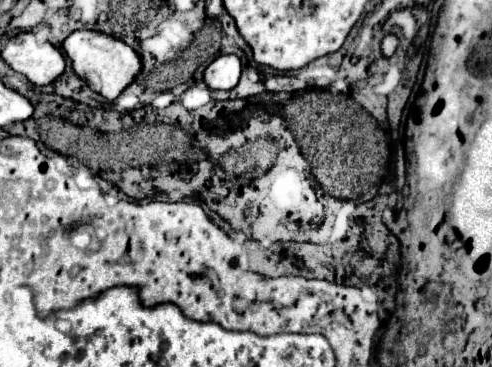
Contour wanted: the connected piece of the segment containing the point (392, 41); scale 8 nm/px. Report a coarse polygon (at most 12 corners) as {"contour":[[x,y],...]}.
{"contour":[[386,34],[380,42],[382,56],[394,56],[398,36]]}

